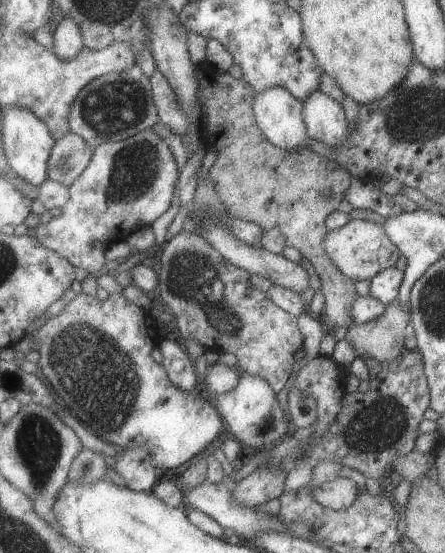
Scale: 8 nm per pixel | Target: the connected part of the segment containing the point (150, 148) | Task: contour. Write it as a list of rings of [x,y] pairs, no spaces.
[[[146,128],[145,130],[139,131],[122,141],[101,143],[98,147],[93,149],[90,163],[86,166],[86,169],[84,169],[77,179],[69,185],[69,199],[62,208],[63,214],[56,218],[52,217],[46,224],[38,223],[35,227],[35,237],[45,246],[48,246],[48,249],[56,250],[58,253],[61,253],[72,265],[80,267],[80,269],[85,269],[90,275],[96,276],[96,271],[104,265],[104,252],[113,241],[124,241],[133,231],[136,231],[136,229],[150,226],[157,217],[160,217],[160,215],[170,207],[170,201],[172,201],[172,195],[174,195],[174,183],[176,183],[178,176],[178,165],[176,164],[168,145],[152,128]]]

